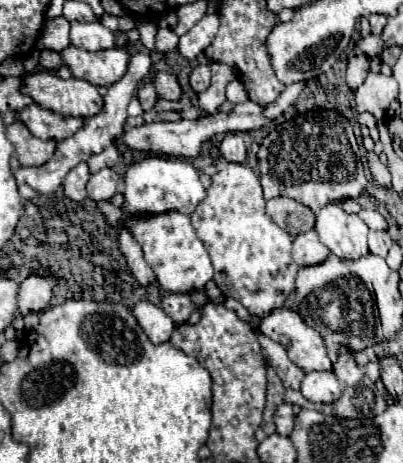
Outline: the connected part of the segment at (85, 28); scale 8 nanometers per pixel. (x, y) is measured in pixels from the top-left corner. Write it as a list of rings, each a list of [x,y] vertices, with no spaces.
[[[99,20],[71,22],[71,44],[89,52],[109,50],[115,48],[115,32],[105,28]]]

